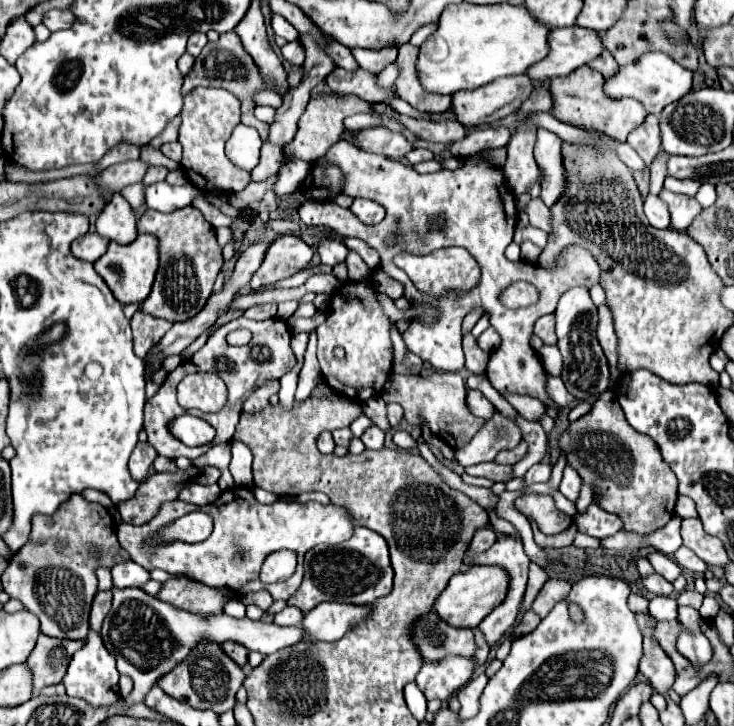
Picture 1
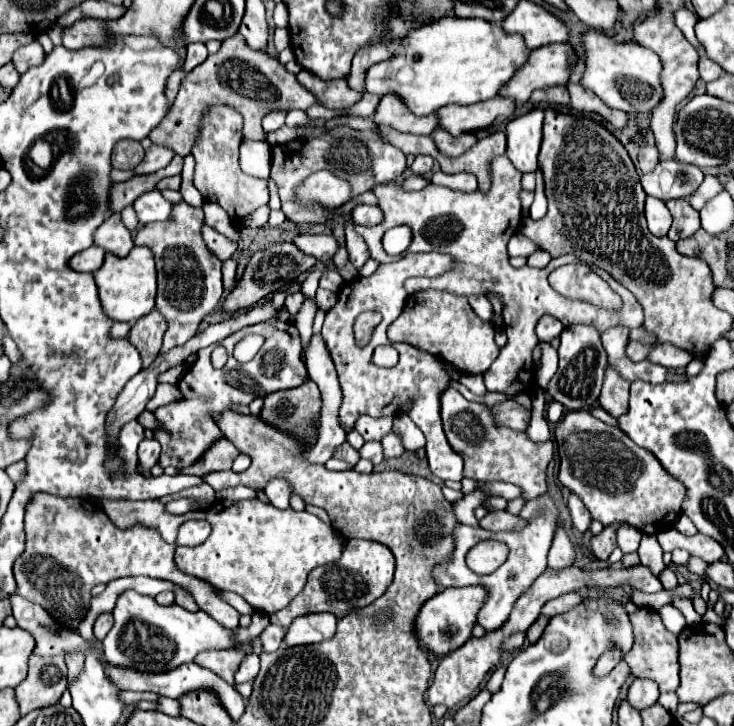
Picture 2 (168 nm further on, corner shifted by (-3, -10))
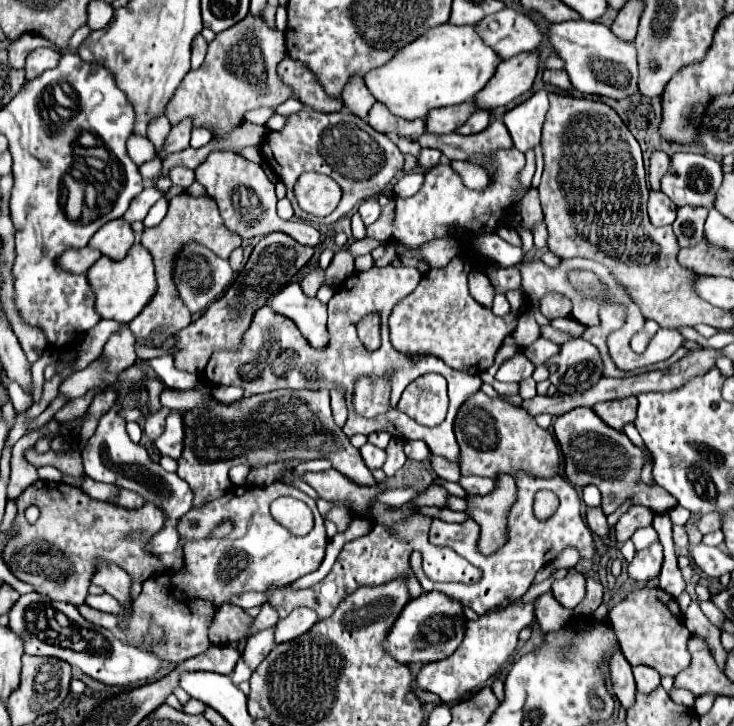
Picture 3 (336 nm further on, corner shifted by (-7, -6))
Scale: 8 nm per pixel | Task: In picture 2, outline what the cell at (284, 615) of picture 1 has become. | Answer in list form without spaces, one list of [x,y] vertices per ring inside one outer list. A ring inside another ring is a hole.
[[[266,626],[264,632],[260,634],[260,640],[262,640],[262,652],[274,652],[278,650],[280,642],[284,640],[284,634],[286,634],[286,628],[280,628],[280,626]]]

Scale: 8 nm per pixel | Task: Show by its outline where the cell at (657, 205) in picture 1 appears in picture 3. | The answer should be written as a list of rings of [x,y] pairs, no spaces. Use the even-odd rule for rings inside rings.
[[[650,190],[648,214],[650,214],[650,222],[654,226],[668,226],[676,218],[676,206],[672,202],[668,202],[668,196],[664,192]]]

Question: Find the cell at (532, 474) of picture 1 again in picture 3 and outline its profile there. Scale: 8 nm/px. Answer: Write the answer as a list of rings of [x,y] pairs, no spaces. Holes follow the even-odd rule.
[[[462,476],[460,478],[460,486],[468,492],[468,494],[488,494],[490,490],[496,488],[496,478],[476,478],[476,476]]]

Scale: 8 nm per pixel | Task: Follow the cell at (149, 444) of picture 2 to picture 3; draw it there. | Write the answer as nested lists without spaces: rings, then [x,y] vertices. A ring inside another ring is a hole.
[[[162,408],[160,412],[156,412],[156,414],[150,414],[148,418],[146,418],[146,426],[144,426],[144,434],[146,434],[146,438],[154,444],[156,442],[156,438],[160,438],[160,434],[164,432],[164,418],[166,418],[166,414],[168,414],[170,410],[168,408]]]

